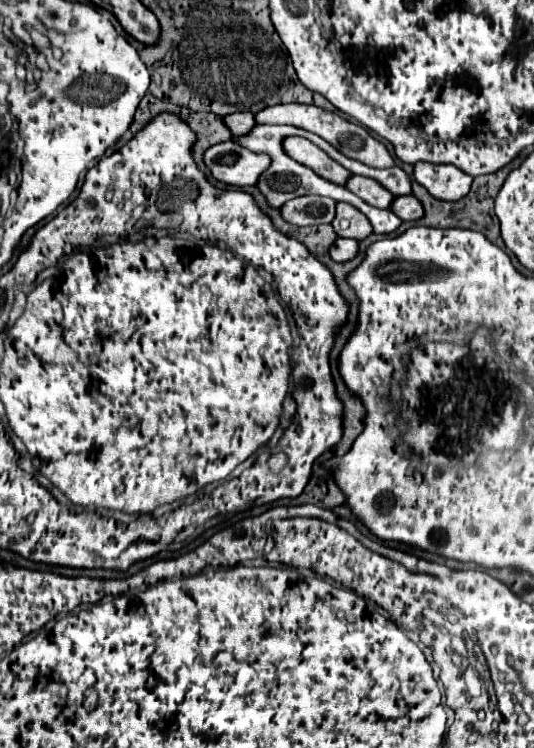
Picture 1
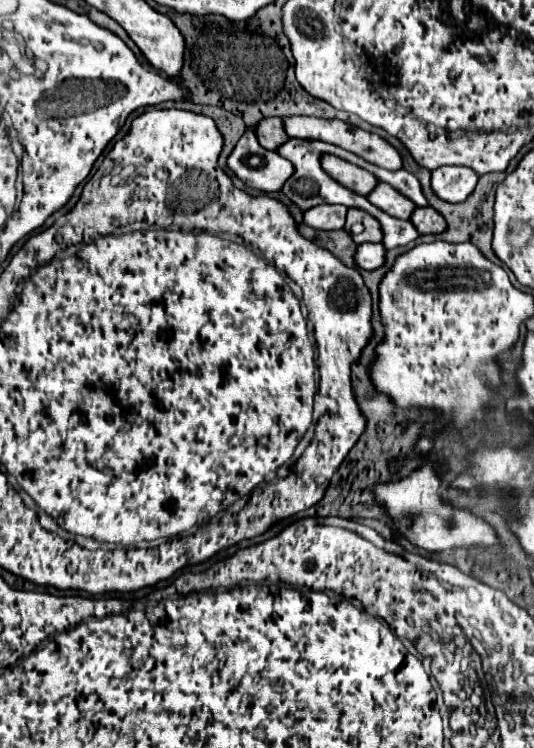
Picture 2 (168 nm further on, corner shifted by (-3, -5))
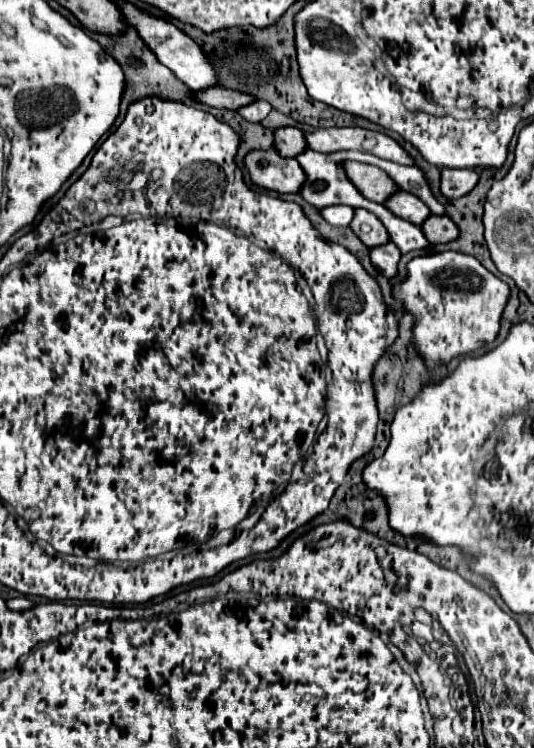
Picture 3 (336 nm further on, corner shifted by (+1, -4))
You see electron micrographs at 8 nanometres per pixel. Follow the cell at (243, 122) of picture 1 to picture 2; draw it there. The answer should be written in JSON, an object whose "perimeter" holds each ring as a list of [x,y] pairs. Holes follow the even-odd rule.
{"perimeter":[[[280,117],[264,119],[262,123],[258,123],[256,133],[258,133],[260,145],[268,151],[276,151],[276,147],[280,147],[280,143],[286,143],[290,139],[284,131],[284,121]]]}

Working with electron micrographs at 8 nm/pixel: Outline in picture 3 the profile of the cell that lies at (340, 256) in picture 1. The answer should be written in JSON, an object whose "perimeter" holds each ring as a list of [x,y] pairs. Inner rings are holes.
{"perimeter":[[[392,242],[376,246],[376,248],[370,248],[372,266],[376,266],[386,278],[392,278],[396,274],[398,260],[400,260],[400,250]]]}

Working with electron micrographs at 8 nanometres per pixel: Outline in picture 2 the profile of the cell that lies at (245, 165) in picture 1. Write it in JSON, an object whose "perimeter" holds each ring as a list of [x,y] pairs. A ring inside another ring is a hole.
{"perimeter":[[[248,127],[232,155],[228,157],[228,167],[252,189],[274,193],[284,187],[290,179],[294,167],[276,151],[260,147],[256,139],[256,129]]]}

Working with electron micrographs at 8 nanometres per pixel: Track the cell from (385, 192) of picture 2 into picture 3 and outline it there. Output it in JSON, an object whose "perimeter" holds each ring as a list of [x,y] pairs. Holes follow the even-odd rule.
{"perimeter":[[[404,190],[394,192],[394,194],[388,198],[388,202],[384,202],[384,206],[386,206],[392,214],[396,214],[396,216],[412,222],[412,224],[418,224],[418,226],[430,216],[430,210],[426,208],[426,204],[424,204],[420,198],[408,194],[408,192],[404,192]]]}

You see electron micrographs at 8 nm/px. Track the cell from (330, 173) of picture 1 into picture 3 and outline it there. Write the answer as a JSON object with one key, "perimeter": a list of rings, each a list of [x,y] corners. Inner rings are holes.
{"perimeter":[[[344,162],[344,172],[352,180],[352,184],[362,192],[362,196],[372,202],[384,202],[392,192],[398,190],[390,176],[376,166]]]}

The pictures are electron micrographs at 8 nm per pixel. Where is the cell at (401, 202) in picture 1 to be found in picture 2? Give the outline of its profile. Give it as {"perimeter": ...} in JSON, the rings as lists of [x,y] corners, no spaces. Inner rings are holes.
{"perimeter":[[[418,207],[418,209],[412,213],[412,223],[414,223],[414,227],[416,227],[422,235],[426,235],[426,233],[438,235],[438,233],[446,231],[444,217],[442,217],[436,209],[432,209],[432,207]]]}

